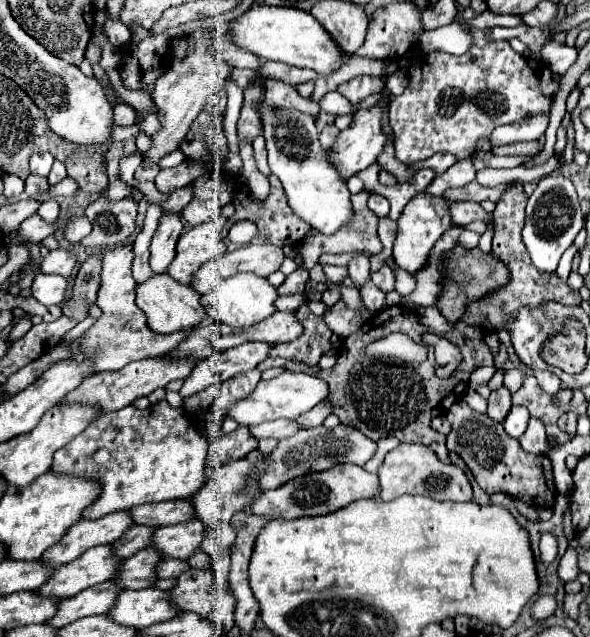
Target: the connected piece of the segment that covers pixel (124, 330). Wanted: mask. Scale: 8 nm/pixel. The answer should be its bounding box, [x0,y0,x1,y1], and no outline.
[71,245,187,373]

